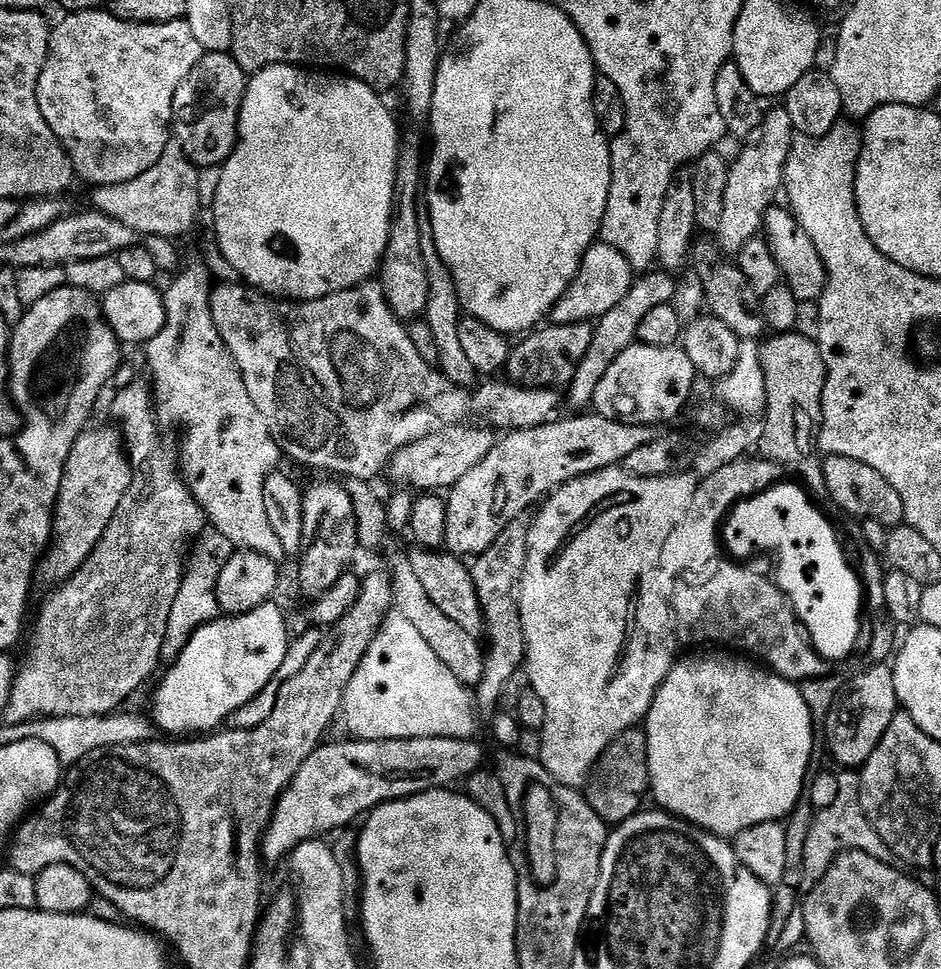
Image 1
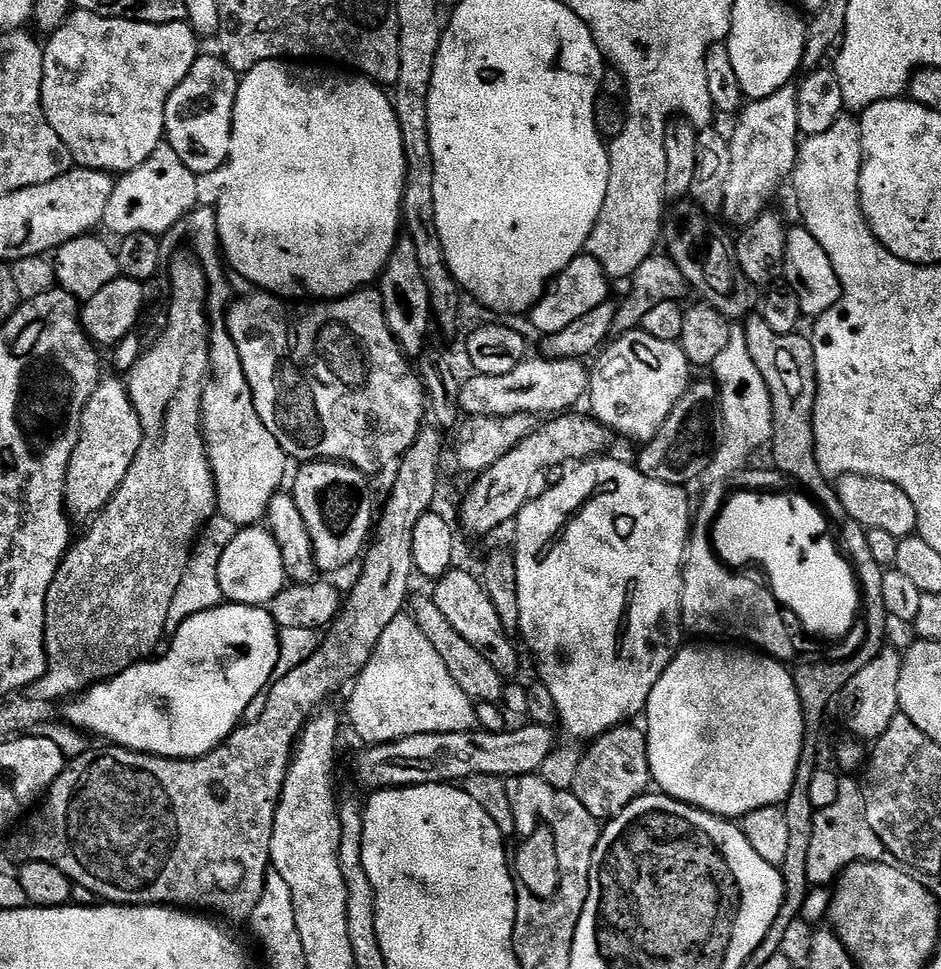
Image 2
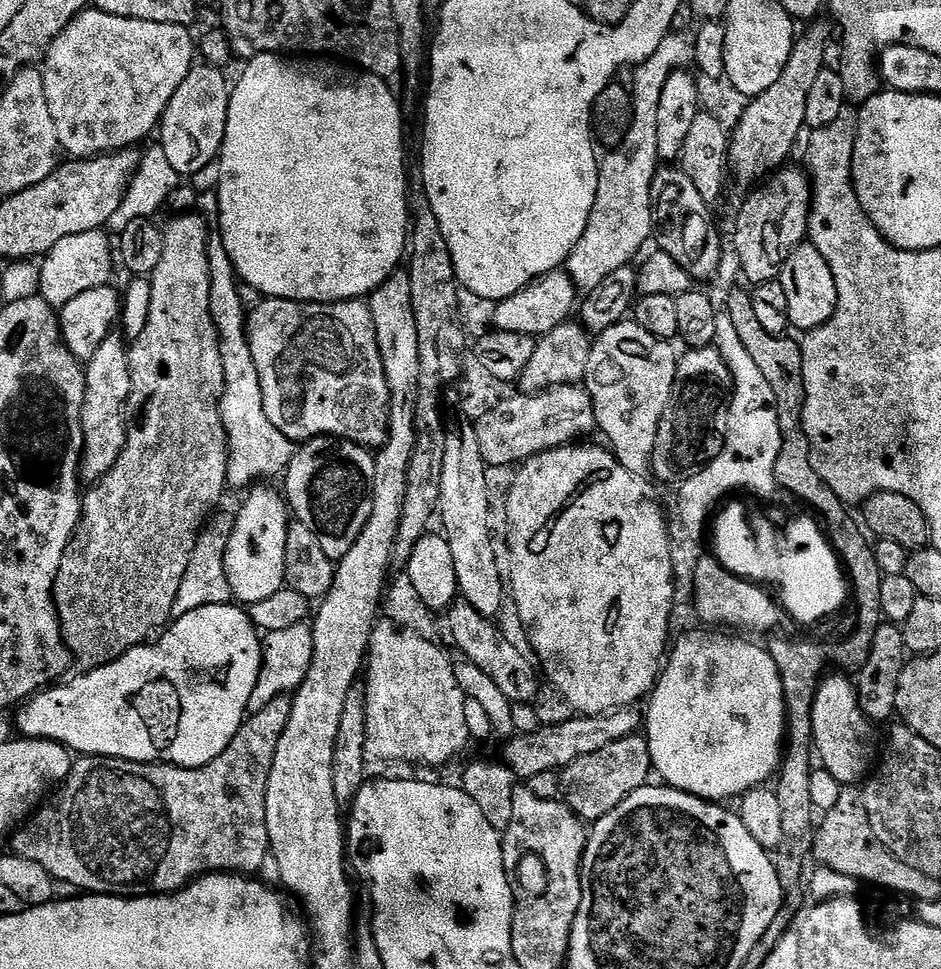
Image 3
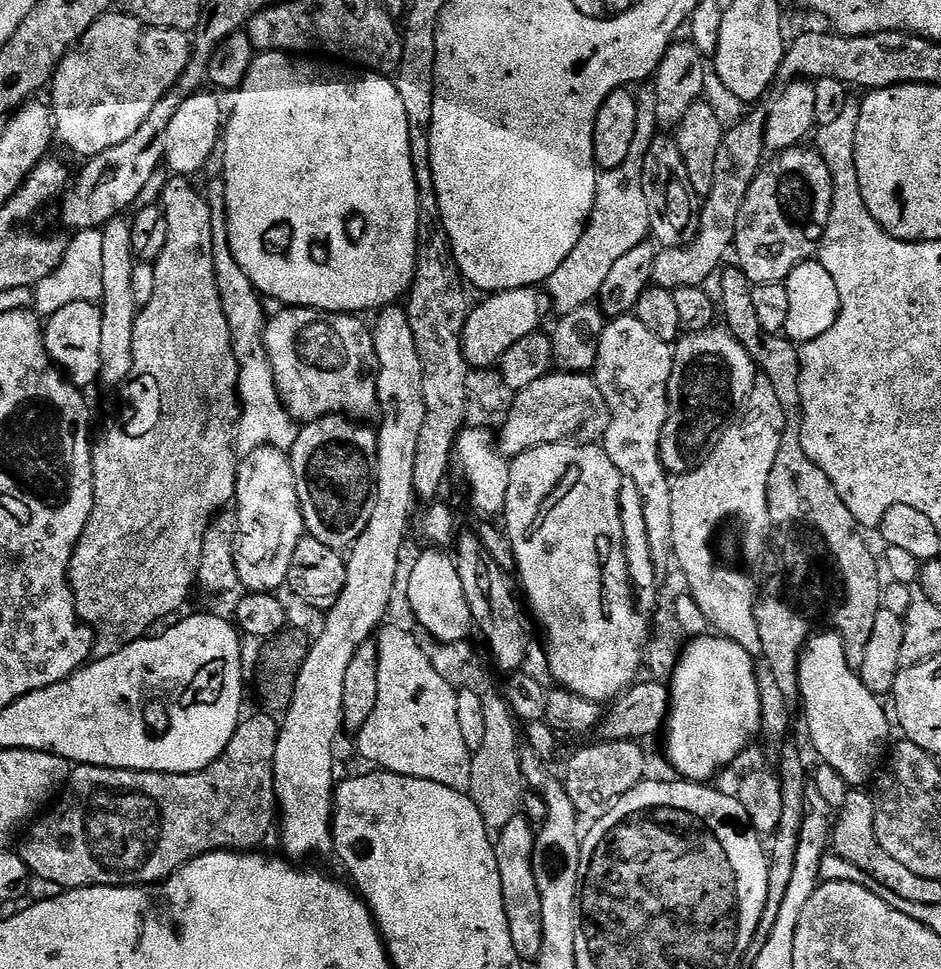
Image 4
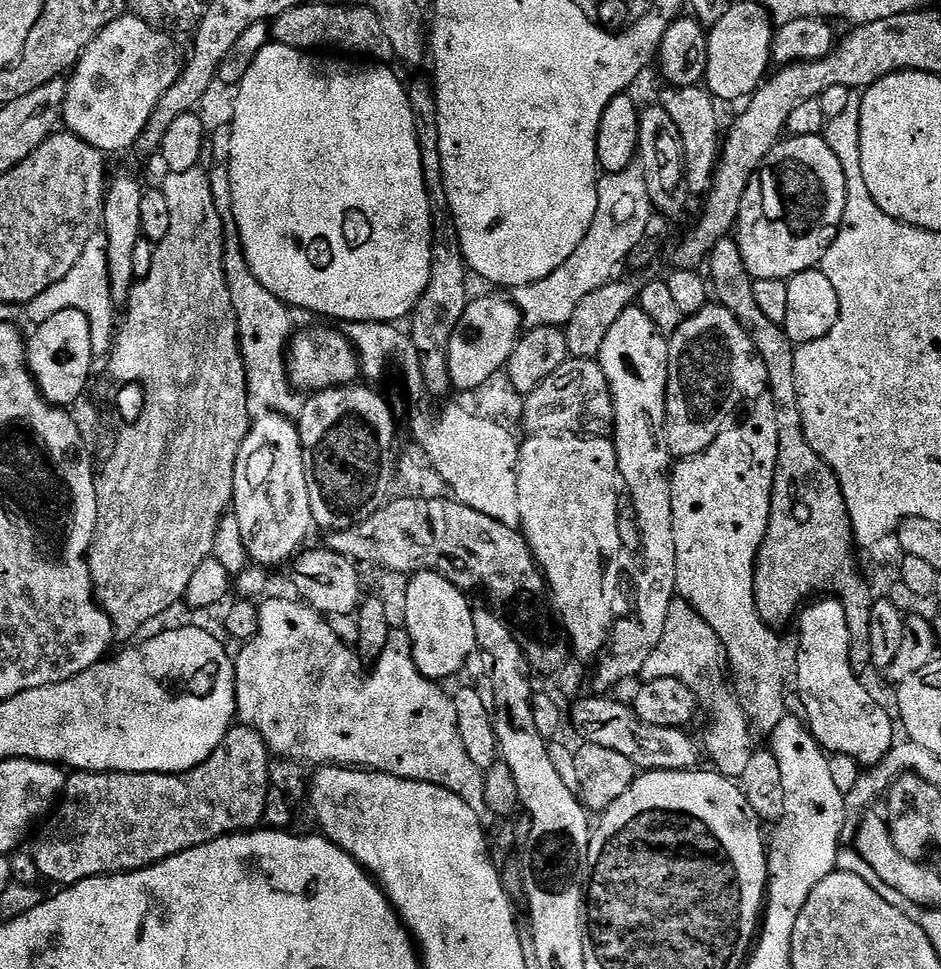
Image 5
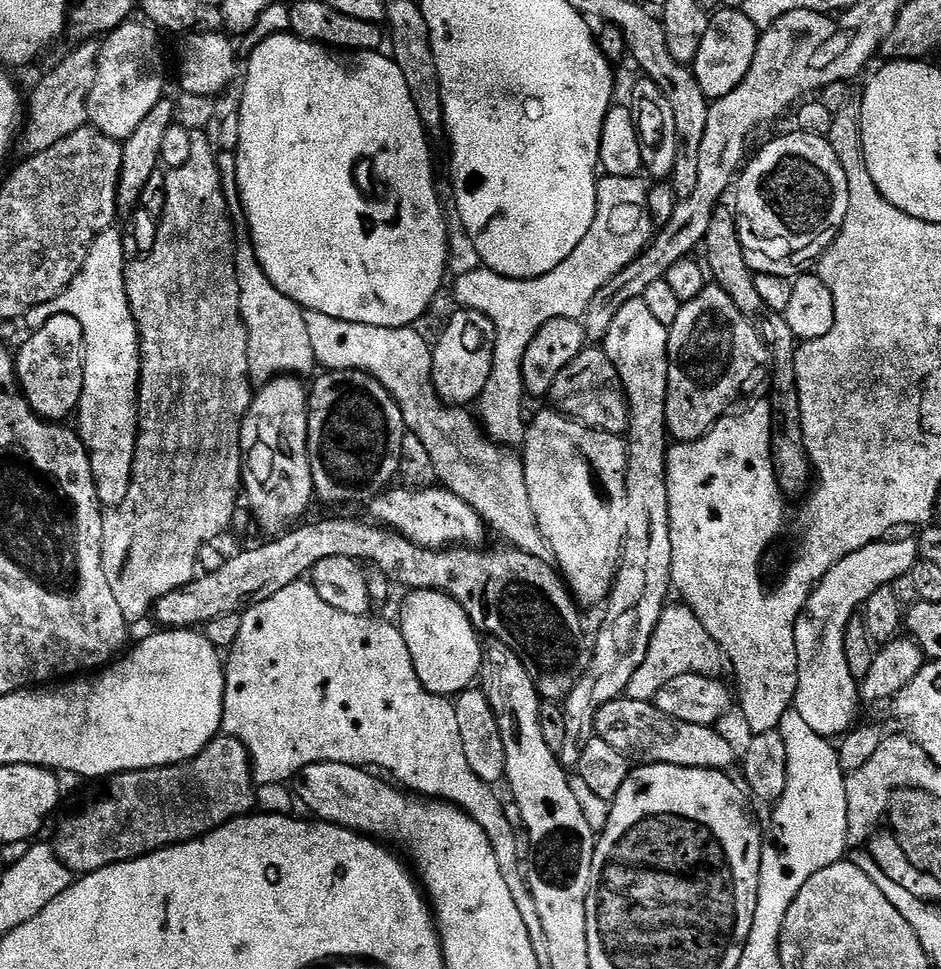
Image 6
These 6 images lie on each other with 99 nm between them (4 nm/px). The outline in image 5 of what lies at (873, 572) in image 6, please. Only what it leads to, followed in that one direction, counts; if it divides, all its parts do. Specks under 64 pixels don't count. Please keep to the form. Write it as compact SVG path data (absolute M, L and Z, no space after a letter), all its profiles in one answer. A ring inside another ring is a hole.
M824 598L814 606L807 605L796 622L799 626L796 639L798 652L795 679L798 678L800 700L806 712L805 721L812 736L821 747L832 754L848 755L863 767L875 767L884 760L886 754L896 742L894 726L887 710L872 696L871 692L858 680L855 667L849 658L851 644L849 623L840 601L835 598Z

